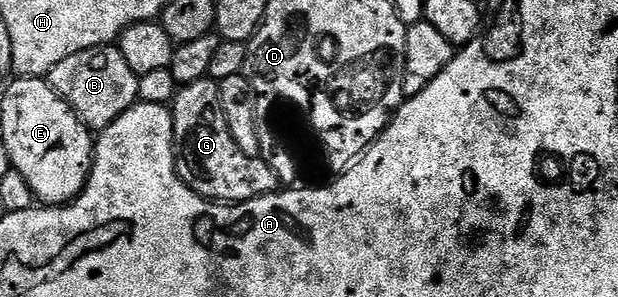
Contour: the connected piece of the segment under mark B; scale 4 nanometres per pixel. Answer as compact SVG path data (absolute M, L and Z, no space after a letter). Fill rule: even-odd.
M106 46L79 50L79 54L71 54L50 70L48 82L58 94L73 107L73 112L90 130L100 134L115 118L138 103L142 81L127 66L127 58L123 58L120 47Z

